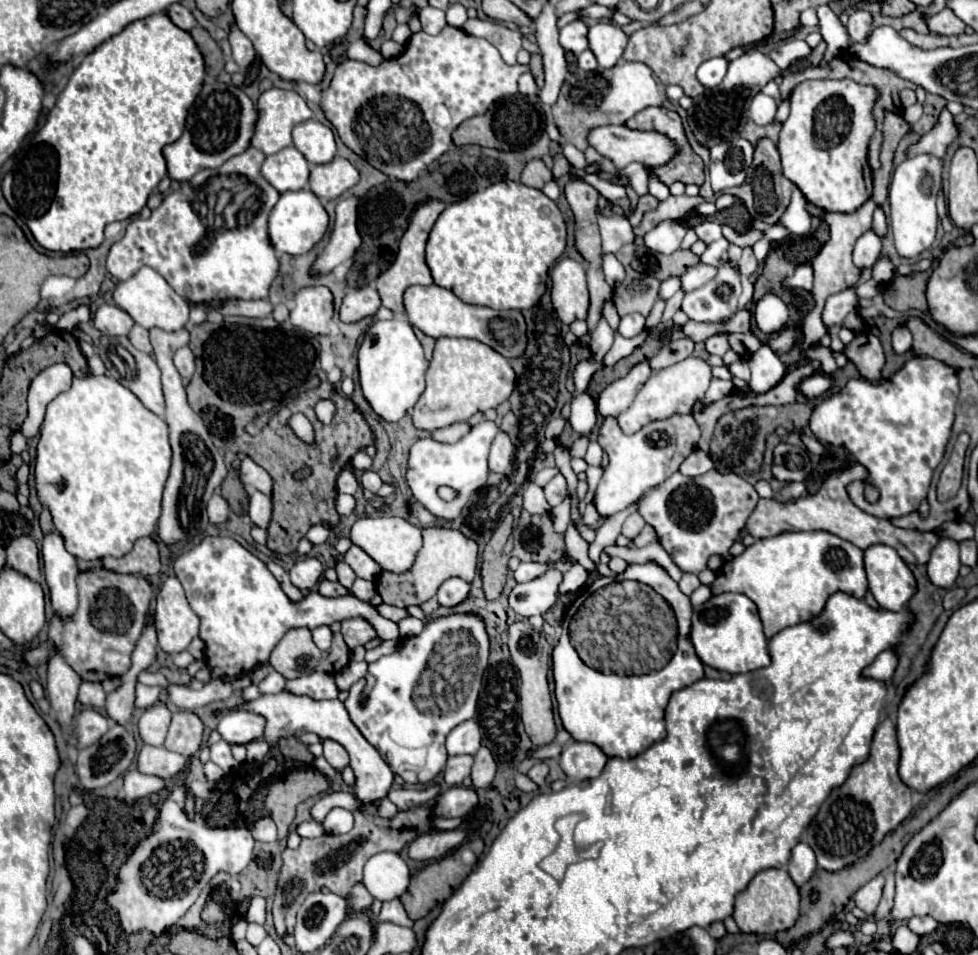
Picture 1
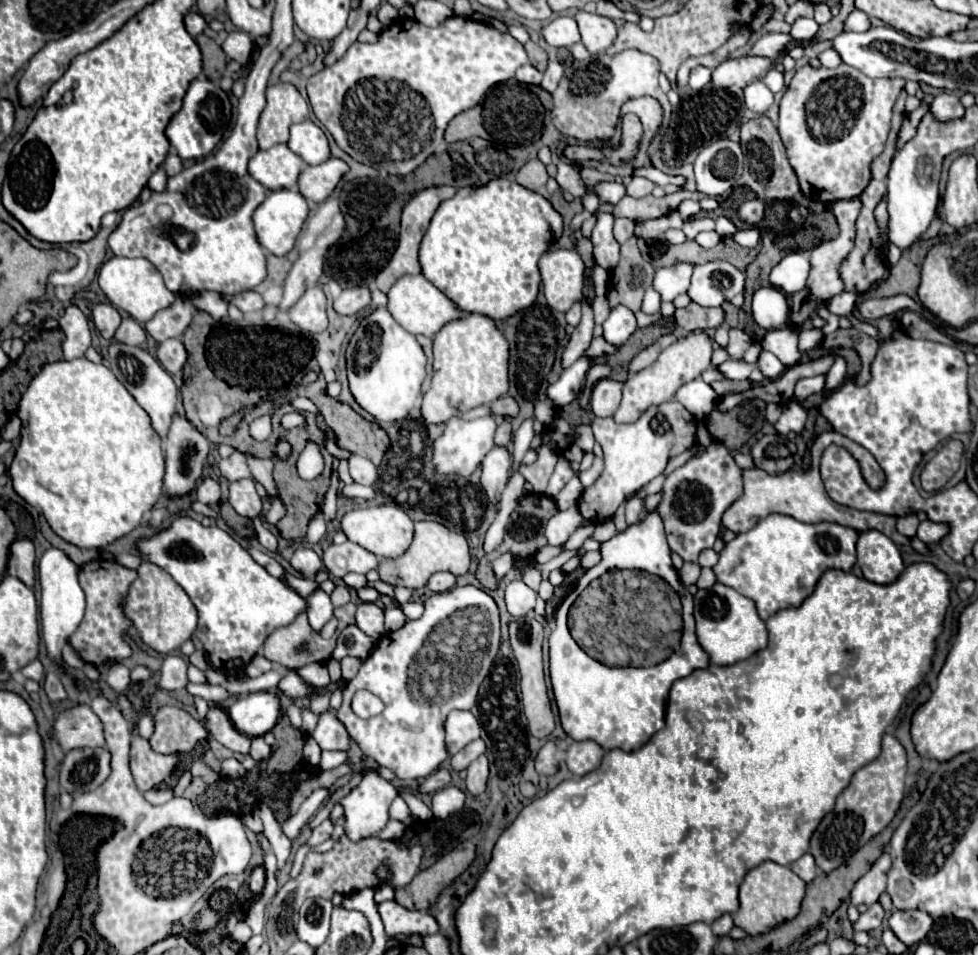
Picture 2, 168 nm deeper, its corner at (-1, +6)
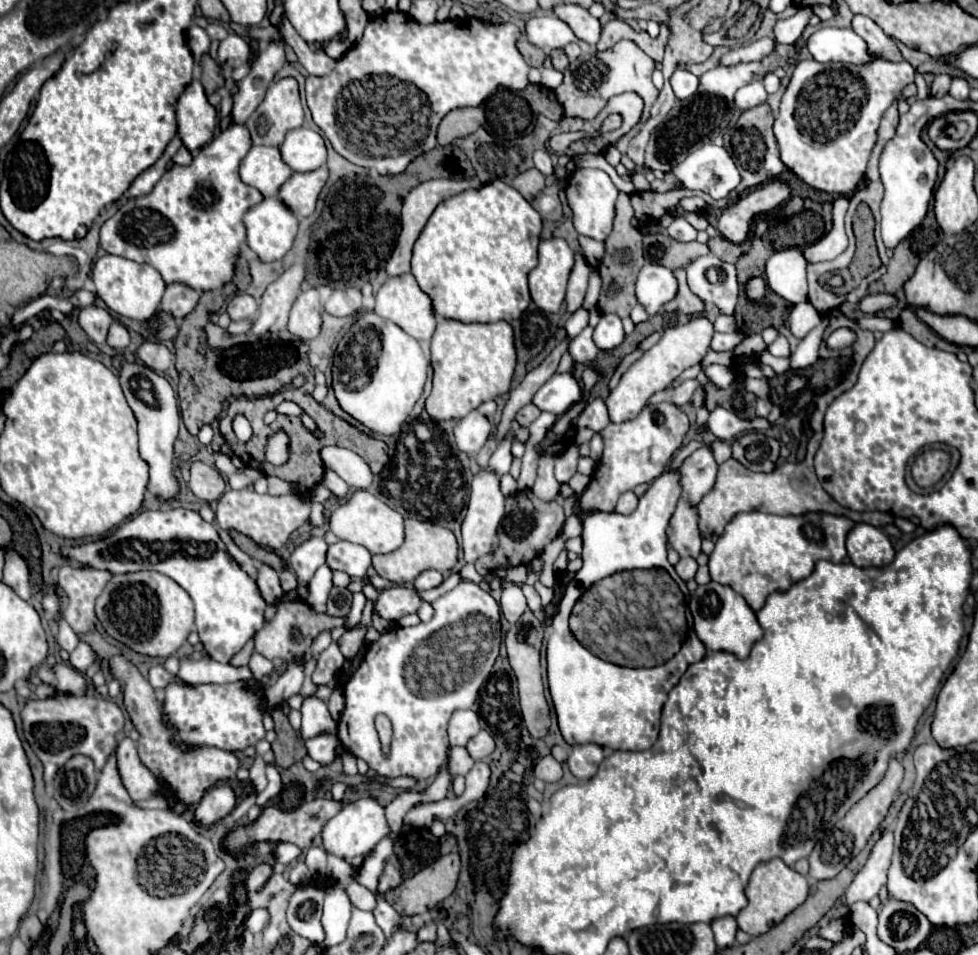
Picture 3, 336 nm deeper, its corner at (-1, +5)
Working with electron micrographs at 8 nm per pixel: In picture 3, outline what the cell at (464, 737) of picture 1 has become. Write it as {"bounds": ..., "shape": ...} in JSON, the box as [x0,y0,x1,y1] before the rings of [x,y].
{"bounds":[449,710,481,748],"shape":[[[473,710],[453,712],[453,716],[449,720],[449,744],[451,744],[451,748],[465,746],[467,740],[471,740],[479,730],[481,730],[479,716]]]}

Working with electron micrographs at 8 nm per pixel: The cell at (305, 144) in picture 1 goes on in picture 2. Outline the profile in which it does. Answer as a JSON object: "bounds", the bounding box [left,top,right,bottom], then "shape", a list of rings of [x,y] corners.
{"bounds":[287,121,331,165],"shape":[[[313,121],[291,125],[291,137],[287,141],[287,147],[307,165],[319,165],[331,157],[327,137],[323,129],[317,127]]]}

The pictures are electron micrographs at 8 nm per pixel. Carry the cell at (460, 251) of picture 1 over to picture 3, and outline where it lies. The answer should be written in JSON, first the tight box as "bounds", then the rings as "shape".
{"bounds":[411,180,543,322],"shape":[[[493,180],[481,188],[469,188],[443,200],[413,248],[411,272],[417,284],[433,300],[435,314],[461,322],[511,322],[517,320],[531,302],[527,276],[537,264],[537,246],[541,242],[543,220],[539,212],[509,184]]]}

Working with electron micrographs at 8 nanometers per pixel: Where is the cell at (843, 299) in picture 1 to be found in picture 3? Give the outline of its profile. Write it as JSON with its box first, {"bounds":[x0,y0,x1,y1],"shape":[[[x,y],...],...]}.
{"bounds":[791,318,827,370],"shape":[[[823,318],[817,328],[813,328],[797,346],[797,350],[791,354],[791,370],[801,370],[811,366],[819,358],[819,346],[823,340],[823,332],[827,328],[827,320]]]}

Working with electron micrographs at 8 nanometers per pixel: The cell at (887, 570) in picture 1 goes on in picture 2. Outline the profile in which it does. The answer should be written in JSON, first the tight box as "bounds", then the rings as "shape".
{"bounds":[857,531,905,583],"shape":[[[863,531],[857,539],[857,565],[873,583],[893,583],[905,569],[895,543],[881,531]]]}

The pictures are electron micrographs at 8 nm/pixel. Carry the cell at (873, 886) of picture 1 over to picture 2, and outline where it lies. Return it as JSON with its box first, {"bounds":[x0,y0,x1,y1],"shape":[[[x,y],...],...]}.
{"bounds":[851,851,891,905],"shape":[[[885,851],[873,865],[871,869],[853,885],[851,891],[851,903],[853,905],[873,905],[879,895],[885,891],[885,883],[887,883],[887,873],[891,869],[891,857]]]}

